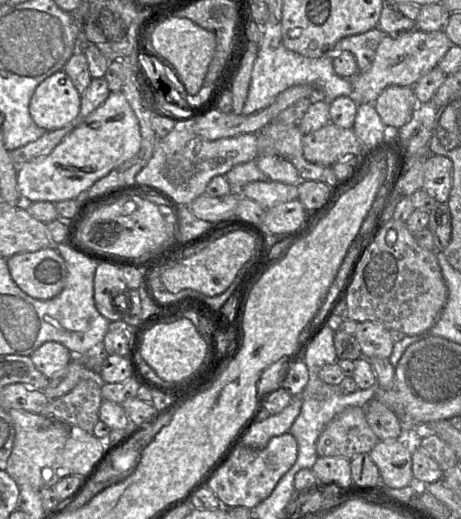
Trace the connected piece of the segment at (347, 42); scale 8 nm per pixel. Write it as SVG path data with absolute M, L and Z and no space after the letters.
M375 27L361 34L344 37L335 44L334 54L344 50L352 52L358 71L365 72L371 67L376 49L385 34L387 33Z

